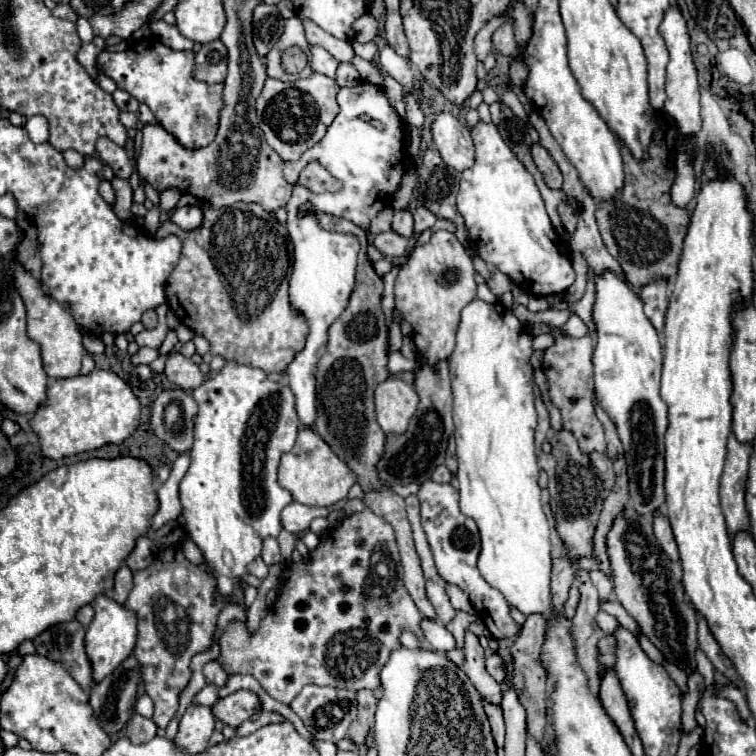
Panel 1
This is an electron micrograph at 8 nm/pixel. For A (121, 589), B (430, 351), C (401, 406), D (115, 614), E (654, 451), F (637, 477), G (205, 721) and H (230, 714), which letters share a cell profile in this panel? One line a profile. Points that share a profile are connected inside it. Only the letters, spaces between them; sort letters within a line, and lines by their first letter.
A
B
C
D
E F
G
H

